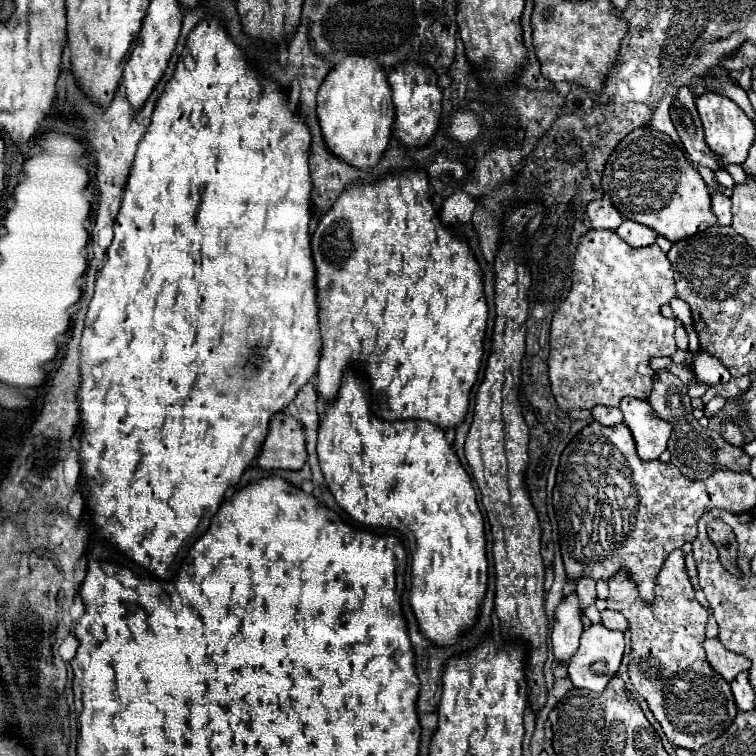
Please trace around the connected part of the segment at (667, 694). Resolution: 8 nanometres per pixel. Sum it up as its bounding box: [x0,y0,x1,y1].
[606,550,738,750]

